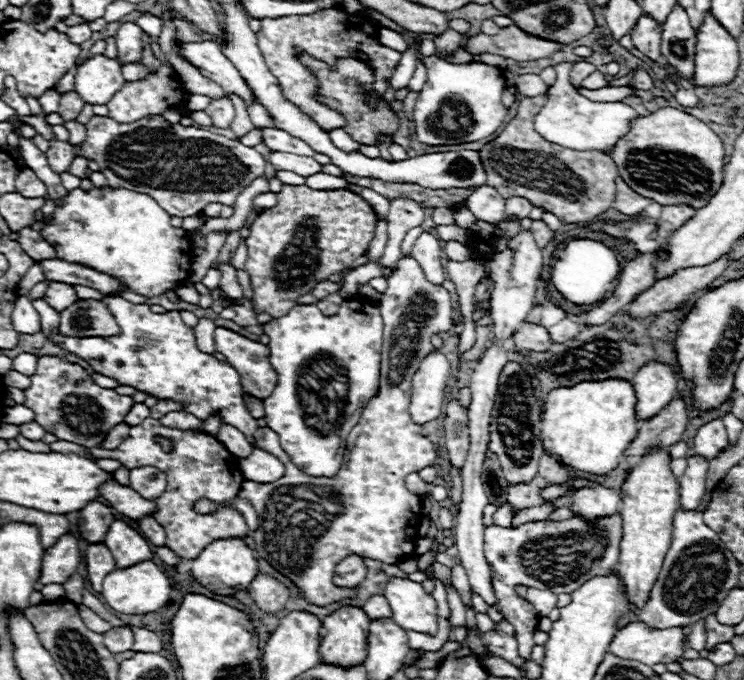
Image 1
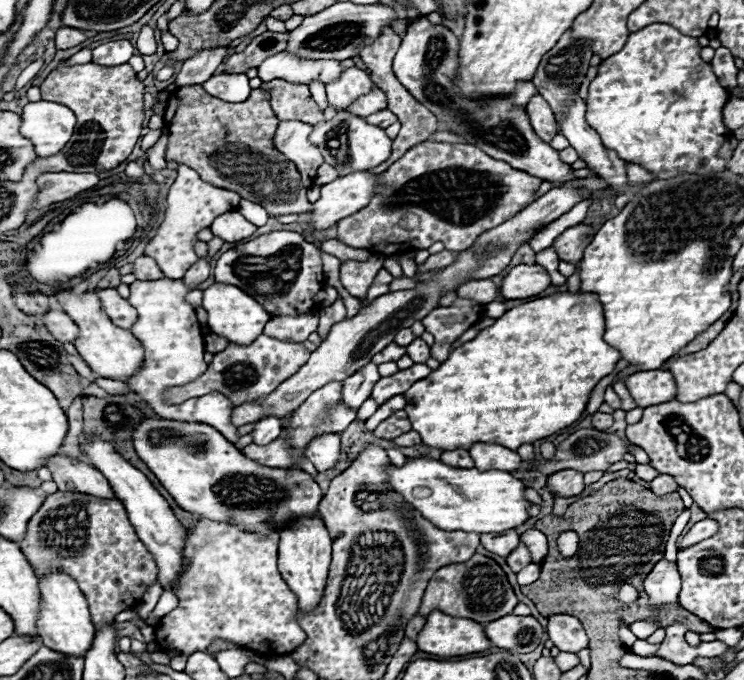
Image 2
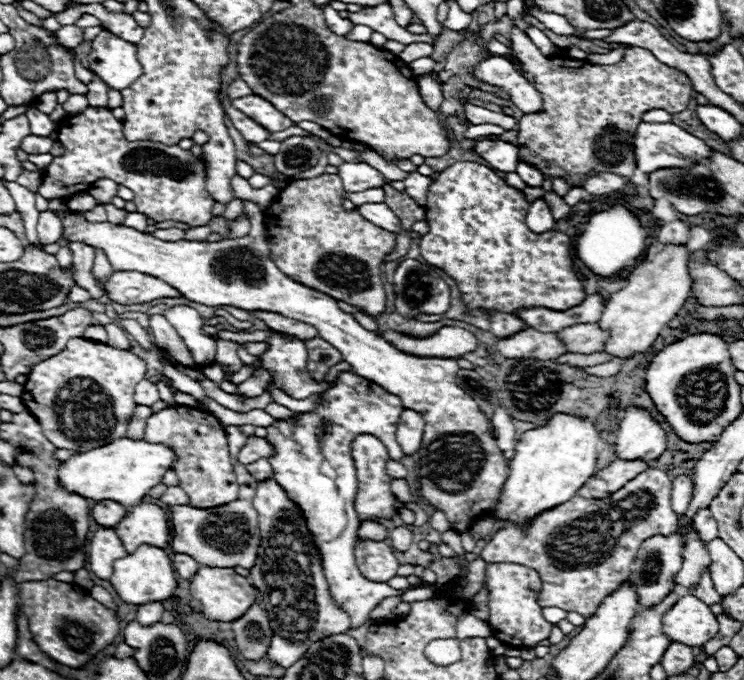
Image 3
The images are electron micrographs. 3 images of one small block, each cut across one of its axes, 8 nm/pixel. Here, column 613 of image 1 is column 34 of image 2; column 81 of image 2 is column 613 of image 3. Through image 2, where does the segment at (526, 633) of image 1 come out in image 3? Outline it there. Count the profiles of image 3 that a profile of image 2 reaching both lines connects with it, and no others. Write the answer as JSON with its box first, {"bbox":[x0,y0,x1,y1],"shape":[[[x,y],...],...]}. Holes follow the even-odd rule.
{"bbox":[480,468,678,618],"shape":[[[648,468],[604,500],[574,496],[562,504],[562,510],[542,512],[526,528],[506,522],[484,546],[480,558],[490,564],[512,562],[536,570],[542,580],[538,594],[540,608],[558,606],[590,618],[598,604],[630,576],[630,564],[642,542],[656,534],[670,536],[676,532],[678,518],[672,512],[670,492],[672,480],[668,474]]]}

